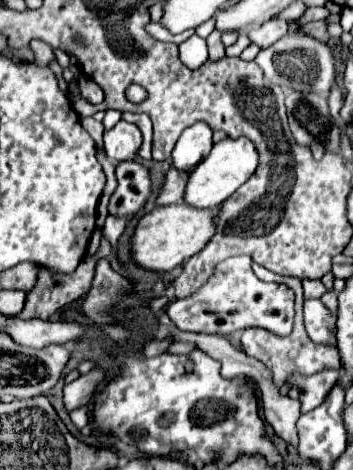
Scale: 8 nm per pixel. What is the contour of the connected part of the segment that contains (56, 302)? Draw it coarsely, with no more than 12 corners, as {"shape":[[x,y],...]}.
{"shape":[[94,256],[72,274],[40,268],[18,318],[48,320],[86,296]]}

